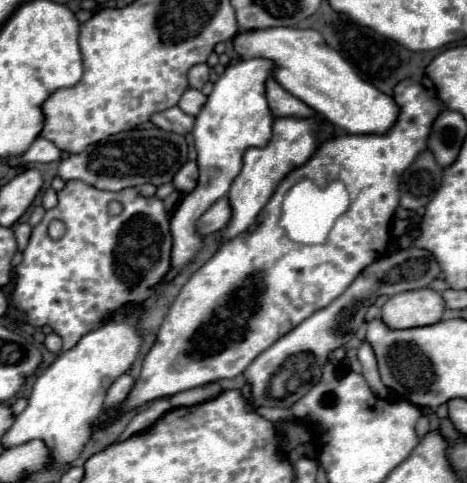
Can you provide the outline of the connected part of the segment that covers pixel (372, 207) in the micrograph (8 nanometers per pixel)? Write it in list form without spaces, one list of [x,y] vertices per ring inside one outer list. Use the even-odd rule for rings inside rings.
[[[412,78],[398,82],[394,86],[392,98],[396,106],[400,108],[400,114],[398,114],[396,124],[388,132],[330,136],[326,142],[318,146],[316,154],[304,166],[292,170],[280,182],[270,202],[258,214],[256,222],[246,232],[238,234],[236,238],[226,240],[218,248],[218,252],[190,276],[190,280],[184,284],[184,288],[176,296],[168,316],[164,318],[154,346],[144,358],[140,378],[136,380],[126,400],[116,408],[118,414],[126,414],[146,402],[152,402],[164,396],[174,396],[182,390],[190,390],[214,380],[234,378],[242,374],[252,364],[252,360],[260,356],[266,348],[270,348],[278,338],[288,334],[294,326],[298,326],[302,320],[312,316],[316,310],[326,308],[332,300],[336,300],[352,284],[352,280],[380,256],[380,252],[376,250],[386,250],[386,246],[390,244],[388,228],[400,200],[400,190],[398,190],[400,176],[418,158],[418,154],[428,148],[428,136],[430,136],[432,124],[438,118],[438,114],[446,110],[444,104],[436,98],[434,88],[424,88],[420,82],[414,82]],[[308,176],[320,184],[330,178],[338,178],[344,182],[350,194],[348,212],[336,220],[334,228],[328,234],[328,240],[316,246],[290,242],[284,230],[278,226],[280,204],[282,204],[284,194],[288,192],[292,184]]]

